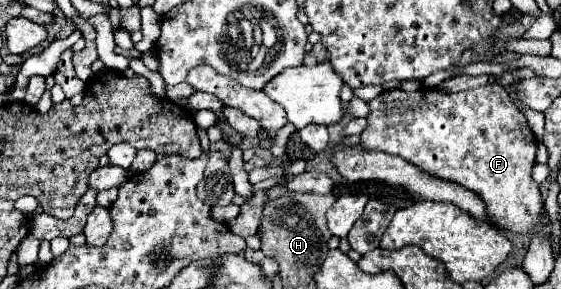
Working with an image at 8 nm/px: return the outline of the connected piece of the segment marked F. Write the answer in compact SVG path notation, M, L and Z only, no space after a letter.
M489 83L477 89L465 91L465 99L453 101L451 93L443 89L419 89L413 93L391 89L387 93L377 95L369 101L371 113L367 115L367 127L361 133L359 147L365 151L385 151L389 155L399 155L409 163L421 167L427 173L433 173L441 179L451 179L471 191L475 191L491 211L491 219L497 227L505 227L511 231L527 231L541 221L543 201L537 183L531 177L531 169L535 165L537 141L533 131L527 137L527 119L523 111L511 101L505 87L497 83Z

